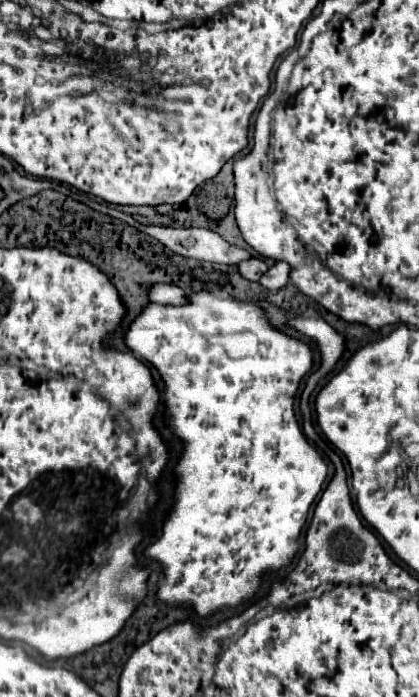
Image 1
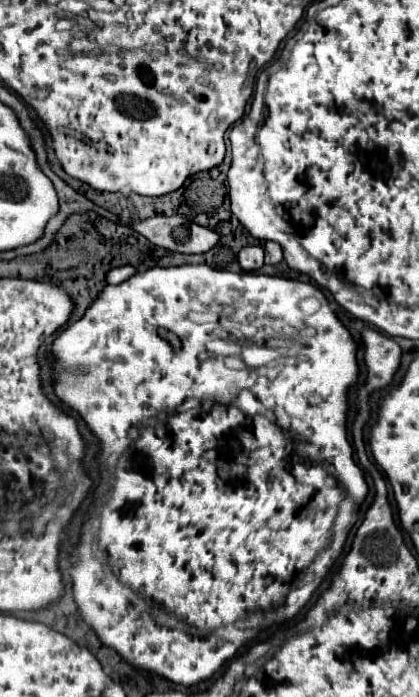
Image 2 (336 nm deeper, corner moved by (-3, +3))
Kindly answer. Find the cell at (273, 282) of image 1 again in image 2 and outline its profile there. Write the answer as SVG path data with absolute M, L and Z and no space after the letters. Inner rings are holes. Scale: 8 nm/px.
M271 240L265 242L263 250L265 250L265 264L279 264L283 260L283 250L277 242L271 242Z

